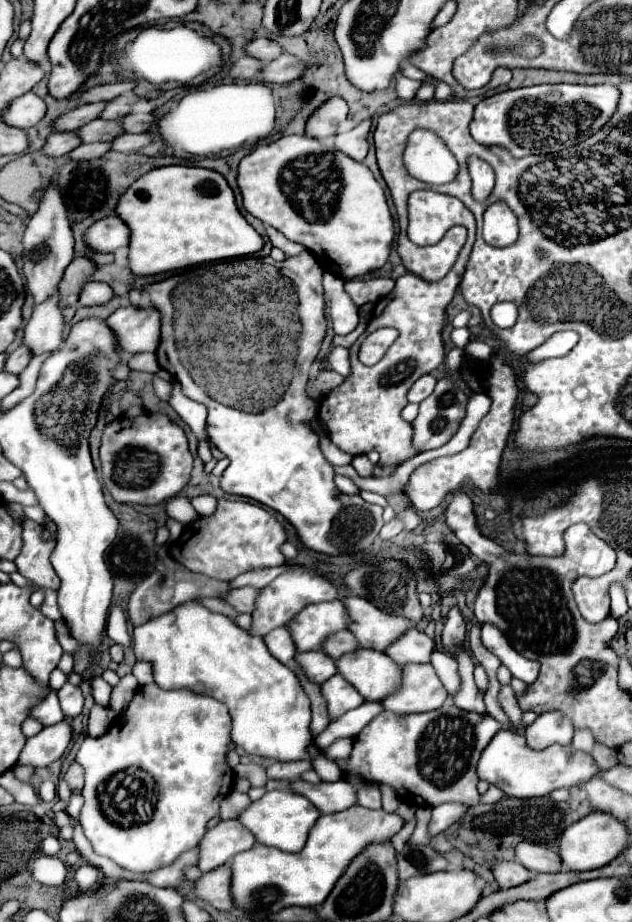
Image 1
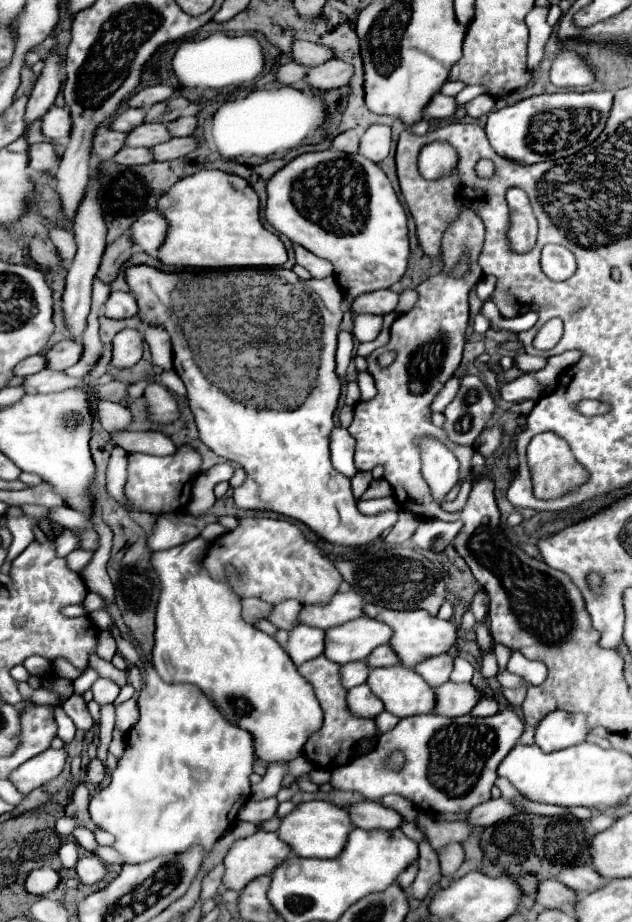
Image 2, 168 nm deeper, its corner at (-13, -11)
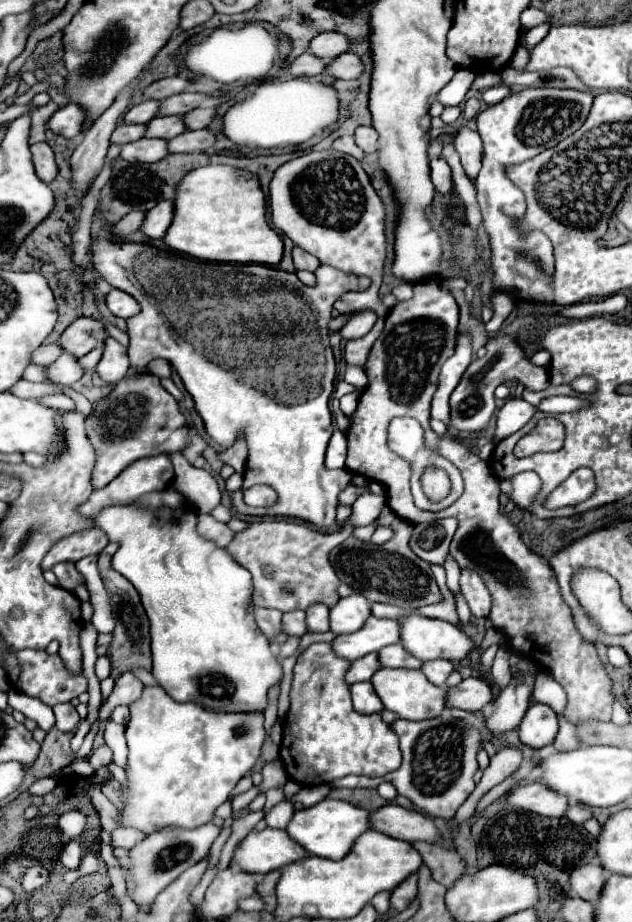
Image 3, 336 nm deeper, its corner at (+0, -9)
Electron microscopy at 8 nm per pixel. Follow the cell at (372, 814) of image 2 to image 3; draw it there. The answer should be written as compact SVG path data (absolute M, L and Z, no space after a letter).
M395 802L385 804L379 810L371 812L369 828L405 842L413 842L413 840L435 842L439 838L439 830L433 818L419 812L405 810Z

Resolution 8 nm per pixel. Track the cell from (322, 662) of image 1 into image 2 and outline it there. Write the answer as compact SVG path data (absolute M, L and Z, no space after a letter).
M354 662L354 664L344 664L342 670L342 684L346 690L354 688L354 686L360 686L366 682L368 674L370 674L370 668L366 662Z

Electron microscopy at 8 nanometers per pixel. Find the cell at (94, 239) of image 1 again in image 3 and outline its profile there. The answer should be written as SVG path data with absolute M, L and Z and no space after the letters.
M171 200L159 202L155 208L151 208L151 210L145 214L145 220L143 220L143 224L141 224L141 232L143 232L147 238L151 238L151 240L163 238L163 234L167 232L167 226L171 224L171 214L173 214Z

